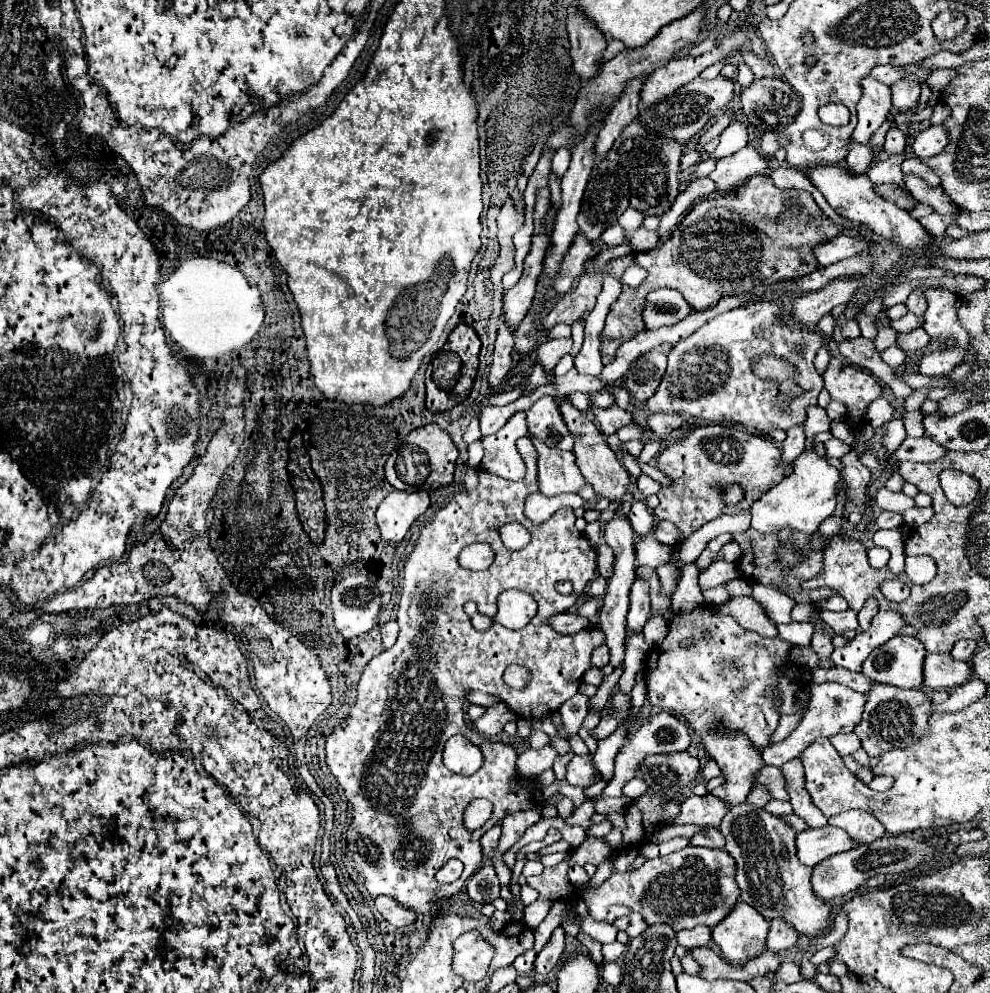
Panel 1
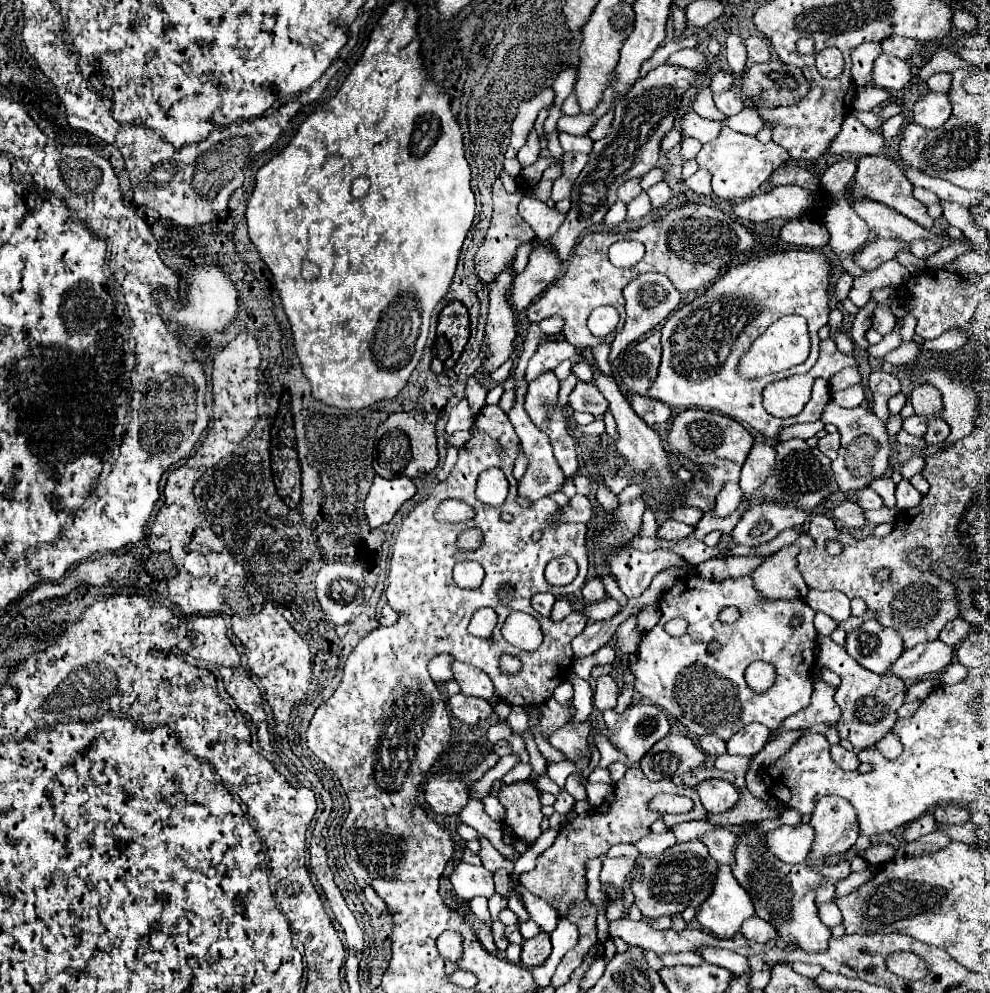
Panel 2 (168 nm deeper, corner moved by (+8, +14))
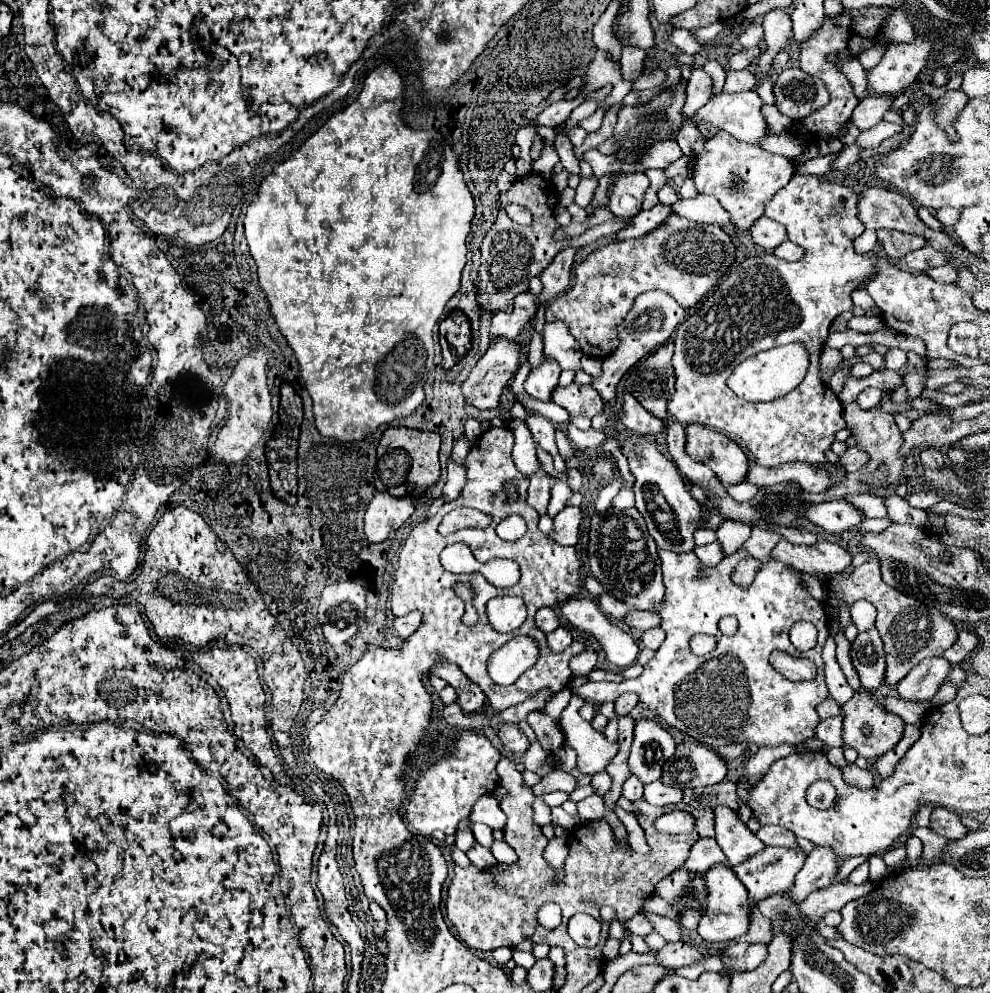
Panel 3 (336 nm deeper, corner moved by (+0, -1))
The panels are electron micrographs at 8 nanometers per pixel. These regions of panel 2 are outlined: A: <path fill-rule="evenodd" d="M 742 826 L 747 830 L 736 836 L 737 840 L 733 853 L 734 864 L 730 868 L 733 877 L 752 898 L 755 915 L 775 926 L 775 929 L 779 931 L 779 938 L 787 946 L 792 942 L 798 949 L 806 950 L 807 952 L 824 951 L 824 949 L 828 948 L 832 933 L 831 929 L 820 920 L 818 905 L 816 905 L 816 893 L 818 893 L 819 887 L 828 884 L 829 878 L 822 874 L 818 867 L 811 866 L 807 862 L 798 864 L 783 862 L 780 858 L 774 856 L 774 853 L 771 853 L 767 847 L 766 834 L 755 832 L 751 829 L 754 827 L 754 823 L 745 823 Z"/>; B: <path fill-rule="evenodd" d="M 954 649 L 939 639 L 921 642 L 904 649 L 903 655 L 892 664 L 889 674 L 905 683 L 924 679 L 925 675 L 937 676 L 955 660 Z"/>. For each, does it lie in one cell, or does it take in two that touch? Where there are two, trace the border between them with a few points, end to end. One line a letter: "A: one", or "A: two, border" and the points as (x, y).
A: one
B: one

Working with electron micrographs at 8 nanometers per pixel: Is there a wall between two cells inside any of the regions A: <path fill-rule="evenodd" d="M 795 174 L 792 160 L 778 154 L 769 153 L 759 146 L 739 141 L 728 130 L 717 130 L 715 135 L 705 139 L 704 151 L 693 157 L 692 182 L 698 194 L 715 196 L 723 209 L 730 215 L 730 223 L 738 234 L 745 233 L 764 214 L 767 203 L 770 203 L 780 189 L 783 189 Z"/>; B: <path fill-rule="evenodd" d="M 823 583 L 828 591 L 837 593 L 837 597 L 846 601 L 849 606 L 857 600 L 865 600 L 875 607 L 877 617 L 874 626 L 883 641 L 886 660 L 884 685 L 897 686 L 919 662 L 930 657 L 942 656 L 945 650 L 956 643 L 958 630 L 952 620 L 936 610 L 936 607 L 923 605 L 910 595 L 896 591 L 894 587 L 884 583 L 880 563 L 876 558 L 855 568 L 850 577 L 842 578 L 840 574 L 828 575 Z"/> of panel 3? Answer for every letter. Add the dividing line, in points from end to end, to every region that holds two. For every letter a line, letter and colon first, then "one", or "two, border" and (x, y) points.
A: one
B: one

